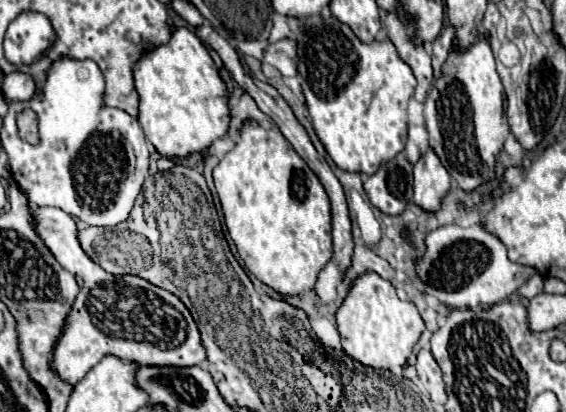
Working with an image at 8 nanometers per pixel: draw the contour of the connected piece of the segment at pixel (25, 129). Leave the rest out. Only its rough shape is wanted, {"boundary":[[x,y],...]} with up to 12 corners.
{"boundary":[[21,112],[17,118],[21,138],[38,144],[37,114]]}

